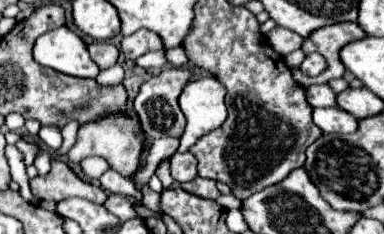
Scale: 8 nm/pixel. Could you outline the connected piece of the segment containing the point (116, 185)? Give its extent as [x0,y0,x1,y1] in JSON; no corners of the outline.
[100,169,142,203]

